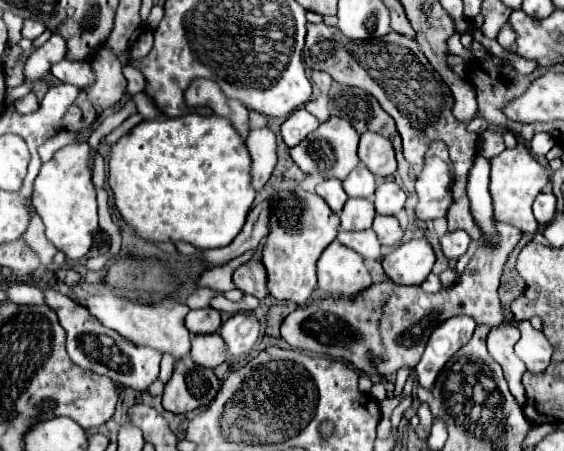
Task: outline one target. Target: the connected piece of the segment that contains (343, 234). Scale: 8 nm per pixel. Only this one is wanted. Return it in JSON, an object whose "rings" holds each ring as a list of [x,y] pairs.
{"rings":[[[372,229],[364,231],[340,231],[336,237],[342,245],[354,249],[364,259],[378,259],[382,255],[382,245]]]}

